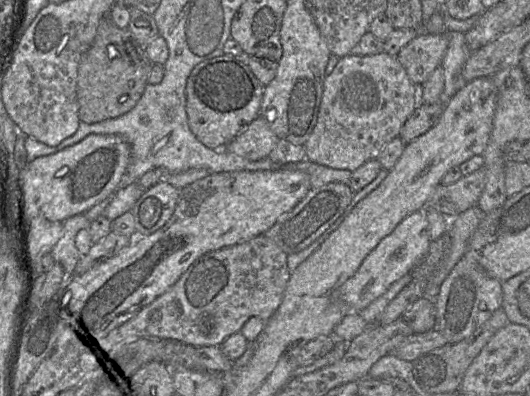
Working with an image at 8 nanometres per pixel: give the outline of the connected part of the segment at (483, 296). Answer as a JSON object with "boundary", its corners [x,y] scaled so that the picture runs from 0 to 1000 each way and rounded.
{"boundary":[[[881,634],[828,722],[819,755],[819,831],[834,841],[843,866],[866,864],[885,846],[928,790],[945,775],[947,712],[923,697],[902,664],[902,639]]]}

